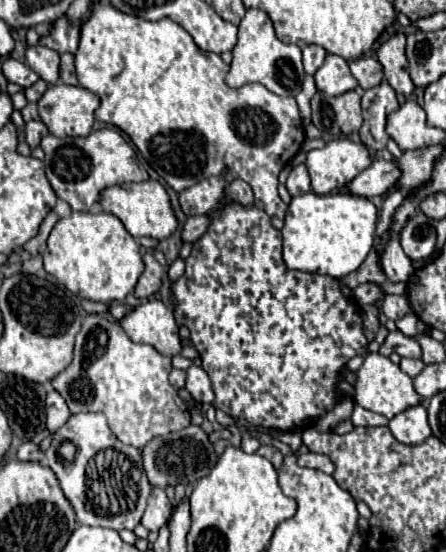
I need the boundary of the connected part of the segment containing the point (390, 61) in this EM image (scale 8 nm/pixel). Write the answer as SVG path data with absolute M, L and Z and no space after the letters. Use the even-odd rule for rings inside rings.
M398 32L378 46L376 56L378 56L378 62L384 66L384 76L390 82L390 86L404 96L410 96L414 90L414 84L408 76L404 46L406 46L406 36Z

